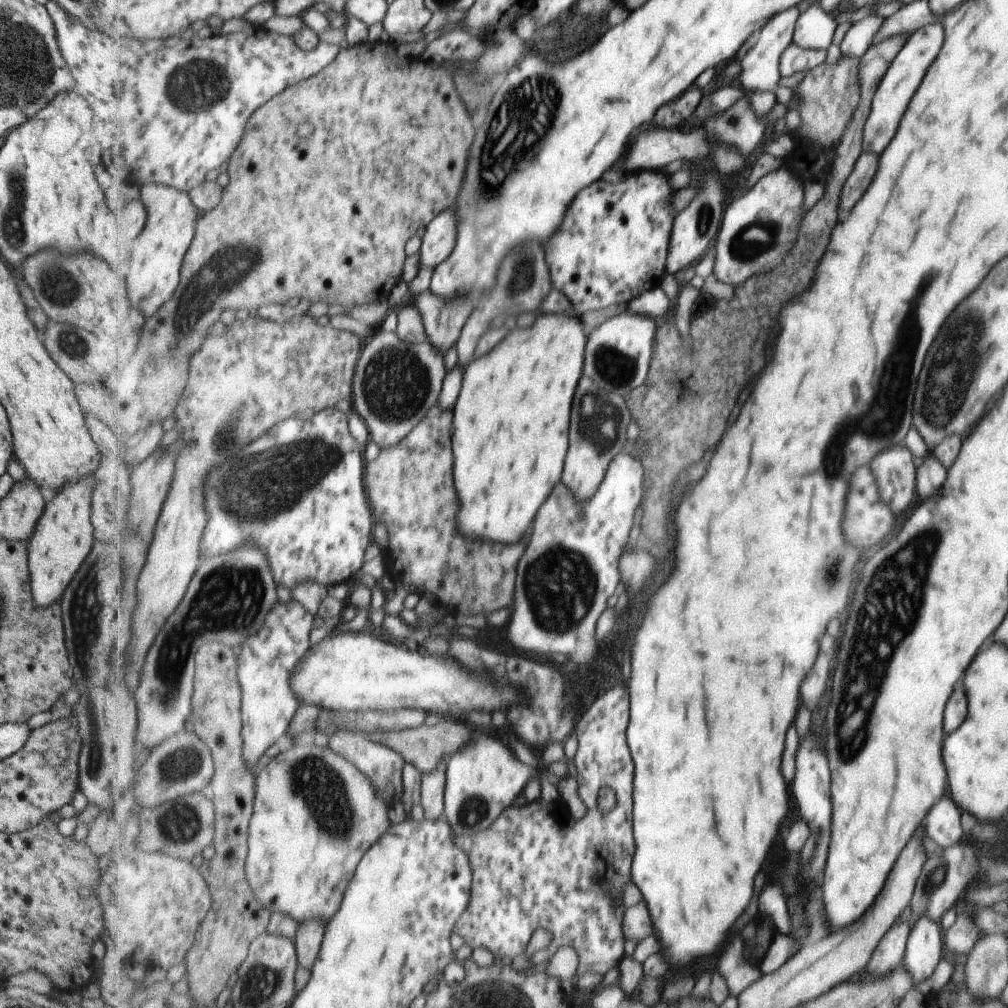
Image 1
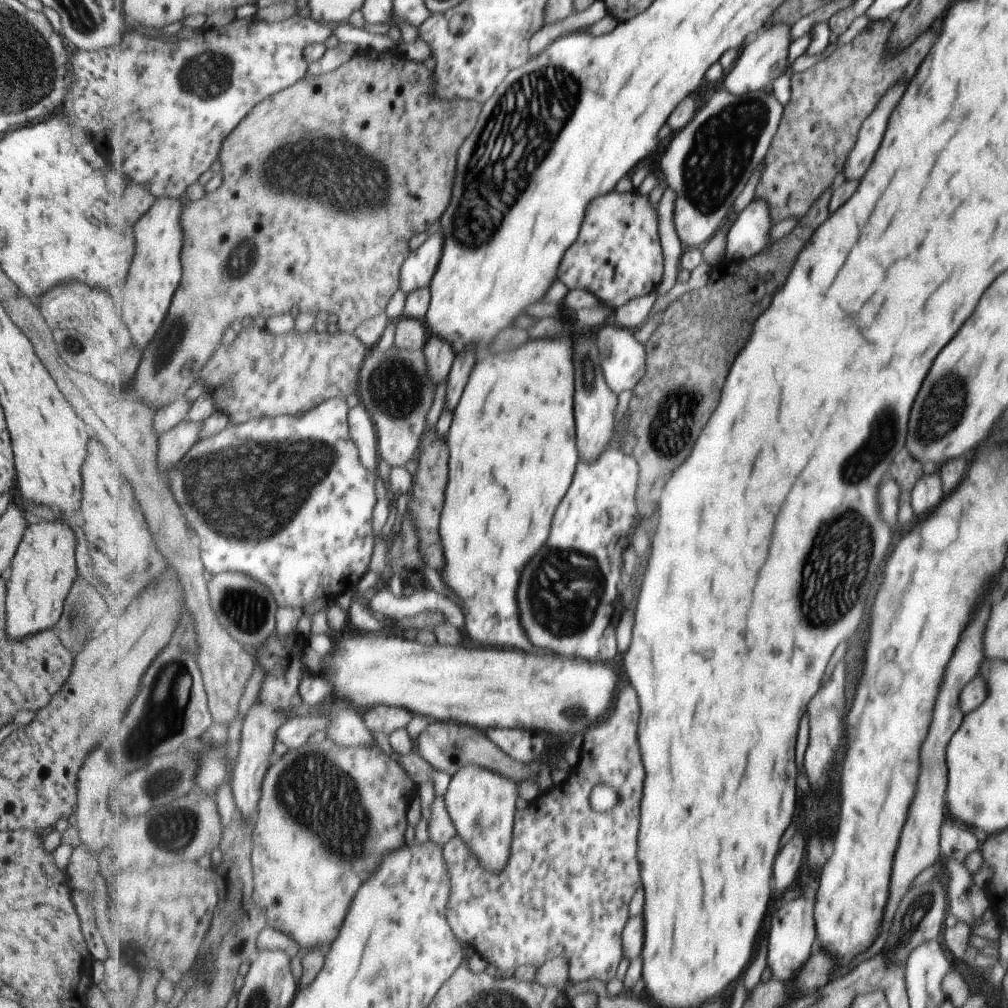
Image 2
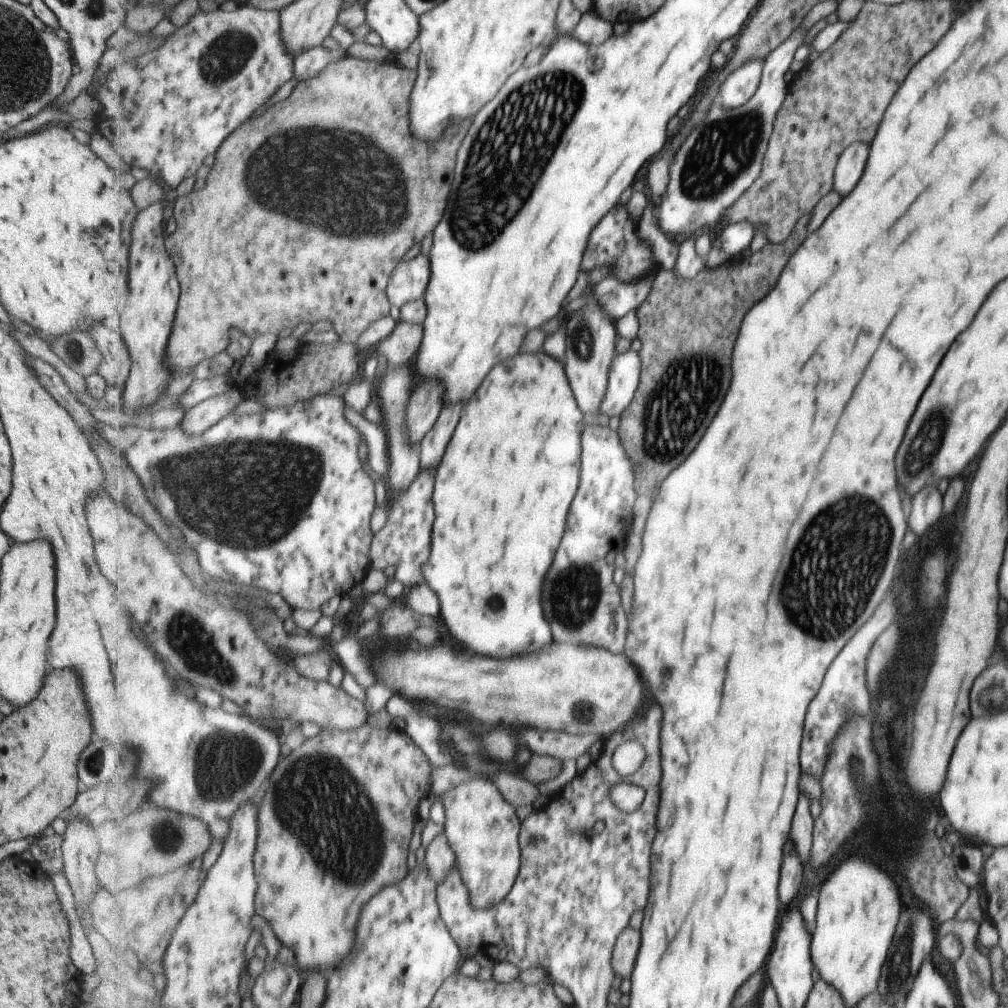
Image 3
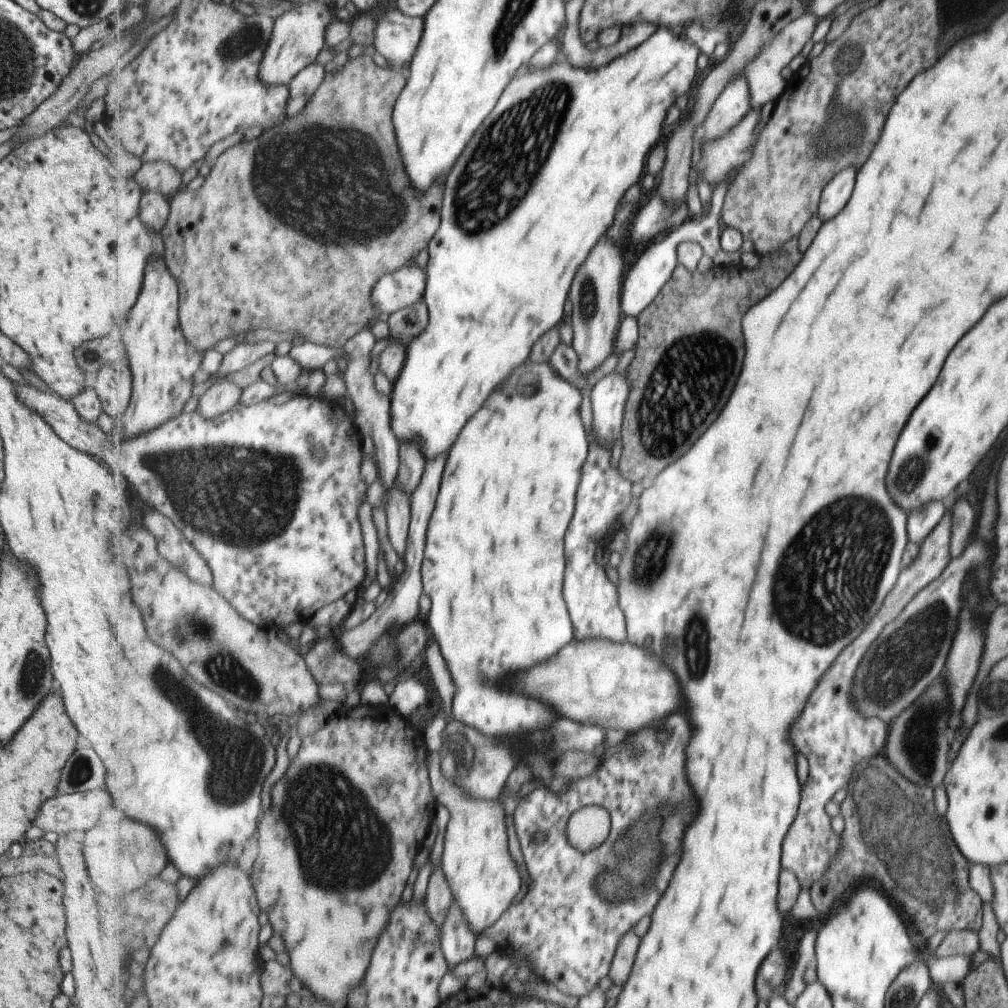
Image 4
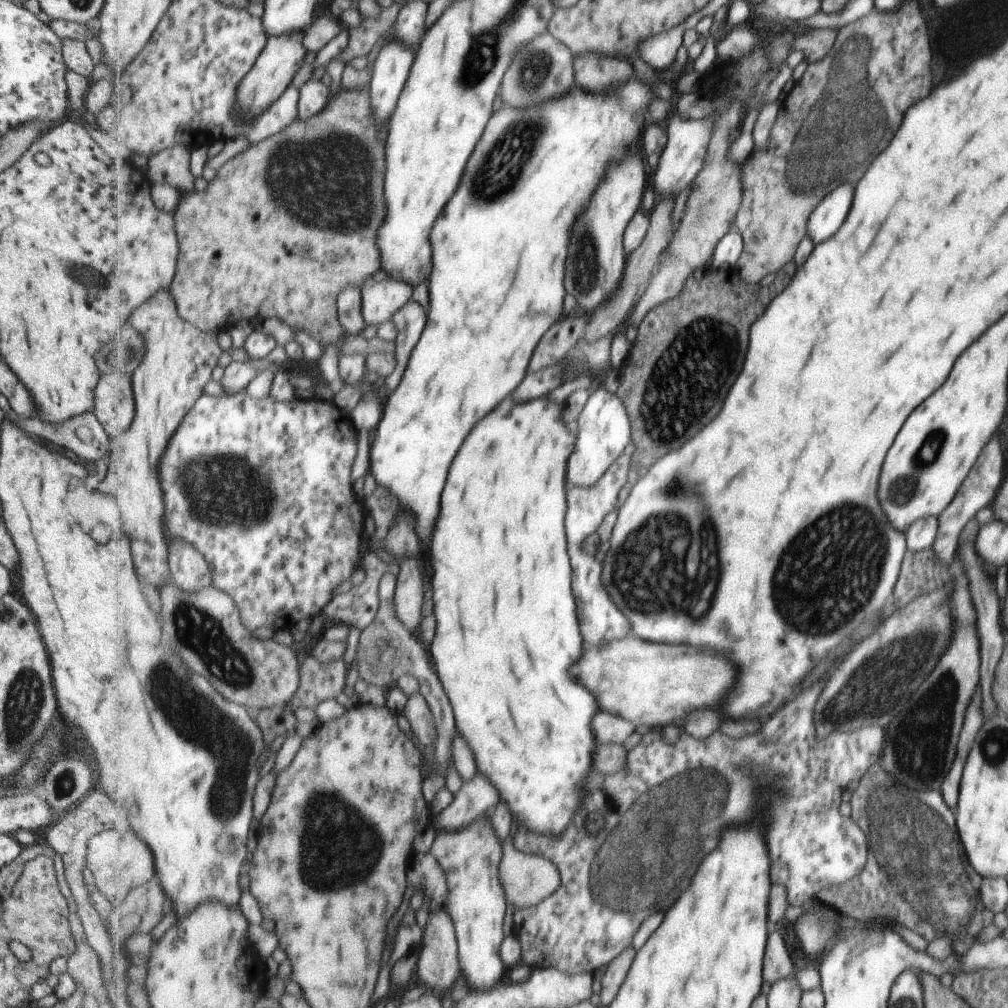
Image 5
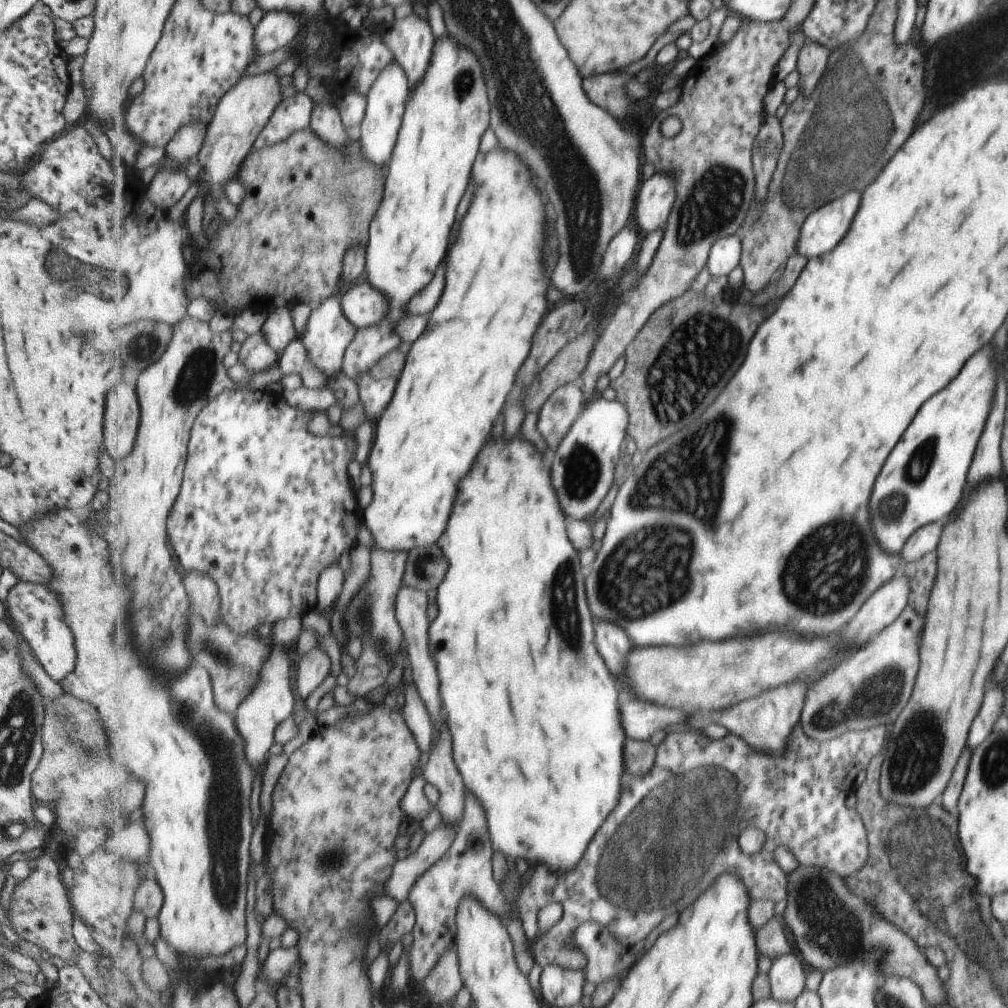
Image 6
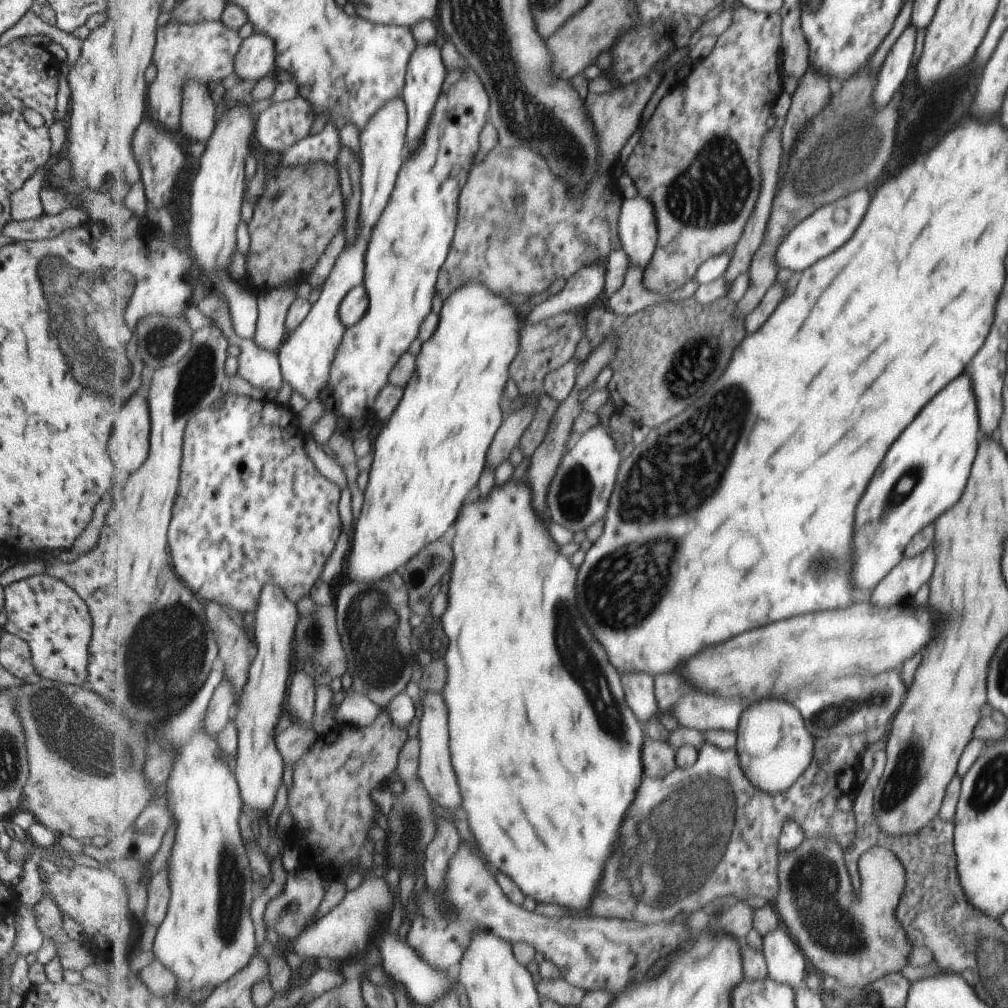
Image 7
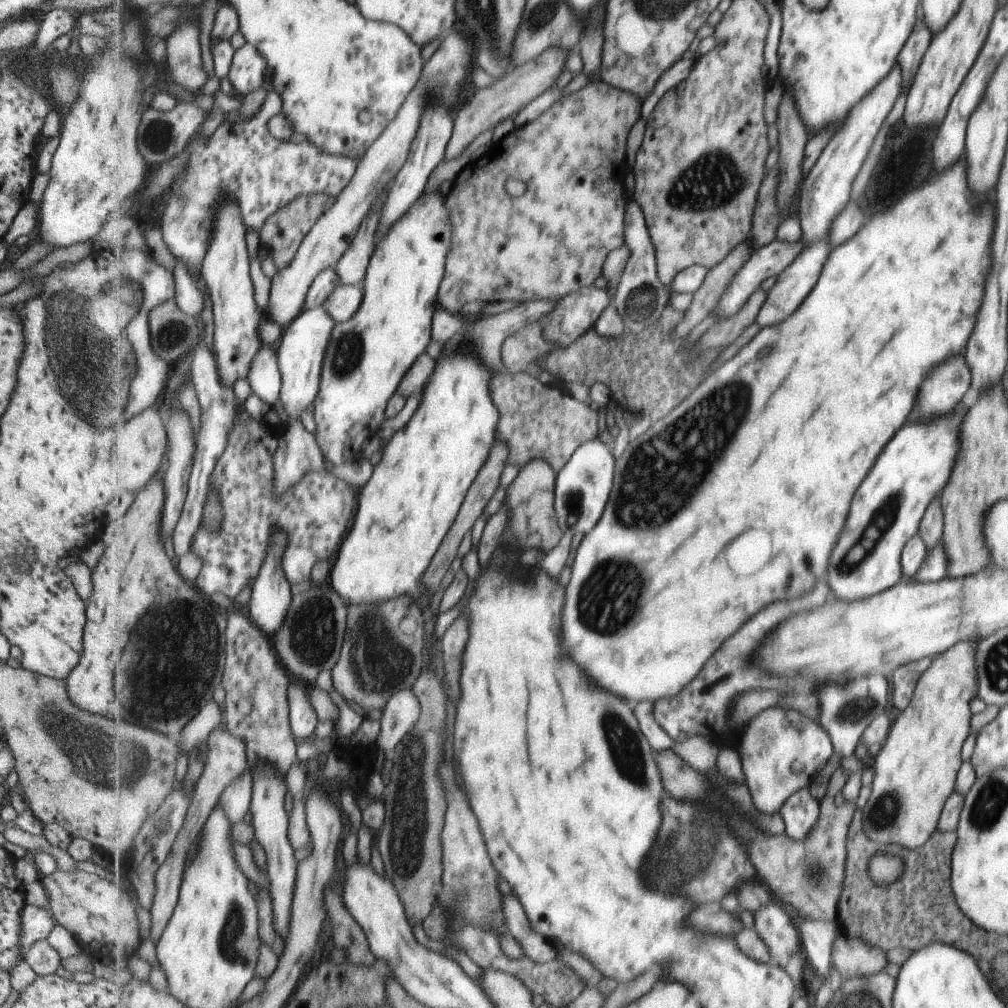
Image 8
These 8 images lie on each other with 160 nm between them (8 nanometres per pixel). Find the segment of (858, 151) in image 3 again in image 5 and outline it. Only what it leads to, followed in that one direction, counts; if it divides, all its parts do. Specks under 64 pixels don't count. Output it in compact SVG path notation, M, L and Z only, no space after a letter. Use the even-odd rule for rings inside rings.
M841 183L829 191L827 197L816 206L808 218L807 234L812 244L827 240L843 222L853 196L853 186Z

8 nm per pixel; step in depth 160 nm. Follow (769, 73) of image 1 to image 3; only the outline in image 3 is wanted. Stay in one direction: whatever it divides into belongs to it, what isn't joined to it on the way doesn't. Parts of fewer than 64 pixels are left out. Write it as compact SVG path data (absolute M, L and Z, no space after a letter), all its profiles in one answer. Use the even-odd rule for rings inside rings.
M758 58L746 62L722 82L718 94L725 108L736 109L755 96L764 76L765 61L766 59Z

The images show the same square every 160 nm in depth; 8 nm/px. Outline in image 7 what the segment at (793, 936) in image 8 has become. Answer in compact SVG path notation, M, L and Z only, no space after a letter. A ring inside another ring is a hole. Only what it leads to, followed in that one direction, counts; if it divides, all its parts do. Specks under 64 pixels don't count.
M780 924L777 930L763 937L763 953L768 964L769 978L789 985L793 990L803 984L805 960L785 926Z

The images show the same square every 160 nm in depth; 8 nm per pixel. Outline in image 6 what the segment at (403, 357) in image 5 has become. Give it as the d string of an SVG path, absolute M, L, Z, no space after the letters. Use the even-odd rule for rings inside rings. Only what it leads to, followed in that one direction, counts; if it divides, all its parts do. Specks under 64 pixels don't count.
M443 258L433 281L415 298L411 298L409 304L405 306L407 317L433 313L443 296L443 288L445 288L445 258ZM370 374L359 376L358 388L367 418L383 416L389 404L393 402L398 380L393 376L376 379Z

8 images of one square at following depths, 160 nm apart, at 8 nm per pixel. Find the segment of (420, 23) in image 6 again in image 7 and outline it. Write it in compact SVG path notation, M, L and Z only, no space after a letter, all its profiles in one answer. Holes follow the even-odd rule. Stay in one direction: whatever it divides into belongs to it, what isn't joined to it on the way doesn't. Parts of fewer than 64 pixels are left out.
M436 43L418 44L408 64L408 80L402 97L408 108L408 146L407 150L416 149L427 136L435 114L436 104L443 94L444 82L447 80L447 67L442 57L442 48Z

